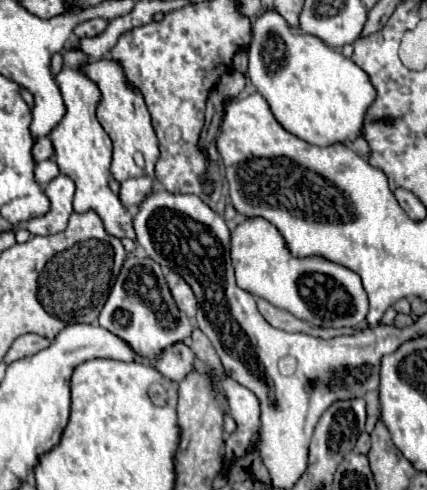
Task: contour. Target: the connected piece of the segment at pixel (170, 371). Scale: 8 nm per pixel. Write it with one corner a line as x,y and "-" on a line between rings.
174,344
172,348
164,350
164,356
156,362
156,368
170,380
182,382
190,372
196,368
196,354
186,344

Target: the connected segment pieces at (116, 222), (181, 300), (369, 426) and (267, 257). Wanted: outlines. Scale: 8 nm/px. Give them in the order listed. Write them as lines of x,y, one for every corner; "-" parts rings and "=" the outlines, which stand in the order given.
64,52
64,68
62,72
54,78
60,86
64,104
66,104
66,116
60,120
60,124
50,132
50,138
54,142
56,150
56,164
62,174
70,176
76,184
76,194
74,194
74,212
84,214
88,210
94,210
102,222
104,230
110,236
116,238
132,238
136,240
134,228
132,228
132,214
130,210
122,204
120,196
110,190
108,180
112,178
110,172
110,162
112,162
112,142
100,122
96,120
96,104
100,100
100,92
92,80
88,80
82,72
80,66
84,64
86,56
82,52
=
170,272
170,274
166,276
166,282
168,282
170,290
172,290
172,296
174,296
178,308
180,308
182,312
186,312
190,318
194,318
194,316
196,316
198,302
196,302
196,296
194,296
192,288
190,288
190,286
184,282
184,278
182,278
180,274
176,274
176,272
=
370,392
366,394
366,400
368,400
368,420
366,420
366,432
370,434
378,422
378,400
376,400
376,392
=
246,218
232,230
230,258
242,290
266,298
270,304
292,312
300,320
308,320
312,326
356,328
366,318
368,298
360,276
322,256
292,256
278,228
266,218

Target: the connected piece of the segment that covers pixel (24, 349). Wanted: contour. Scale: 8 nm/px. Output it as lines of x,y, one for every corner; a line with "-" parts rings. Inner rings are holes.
24,334
24,336
20,336
20,338
12,344
12,348
8,350
8,354
4,356
4,362
10,364
10,362
20,360
20,358
24,358
24,356
32,356
32,354
36,354
36,352
48,348
48,346
50,346
50,340
48,340
48,338
38,336
38,334

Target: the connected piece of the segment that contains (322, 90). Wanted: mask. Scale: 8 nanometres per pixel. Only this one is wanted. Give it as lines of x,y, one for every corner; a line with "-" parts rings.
266,8
252,22
252,44
248,56
250,56
248,78
266,98
266,102
272,108
272,114
288,132
316,146
352,140
360,132
364,112
372,104
376,90
372,88
368,74
362,68
358,68
350,58
346,58
342,52
328,48
320,38
294,32
274,8

